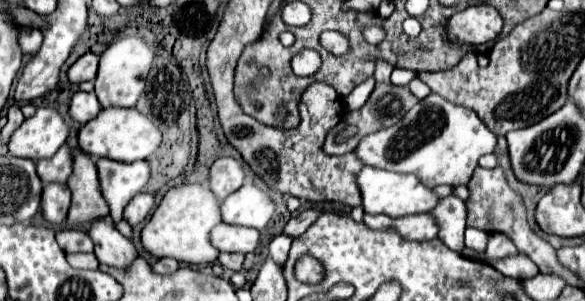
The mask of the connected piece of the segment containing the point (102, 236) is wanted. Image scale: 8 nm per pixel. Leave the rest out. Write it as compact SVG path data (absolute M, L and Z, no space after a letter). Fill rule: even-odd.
M102 219L94 221L88 235L94 241L94 247L96 247L94 253L100 263L106 263L116 269L128 269L132 261L138 257L138 251L134 249L130 239L126 239L114 227L112 221L102 221Z

